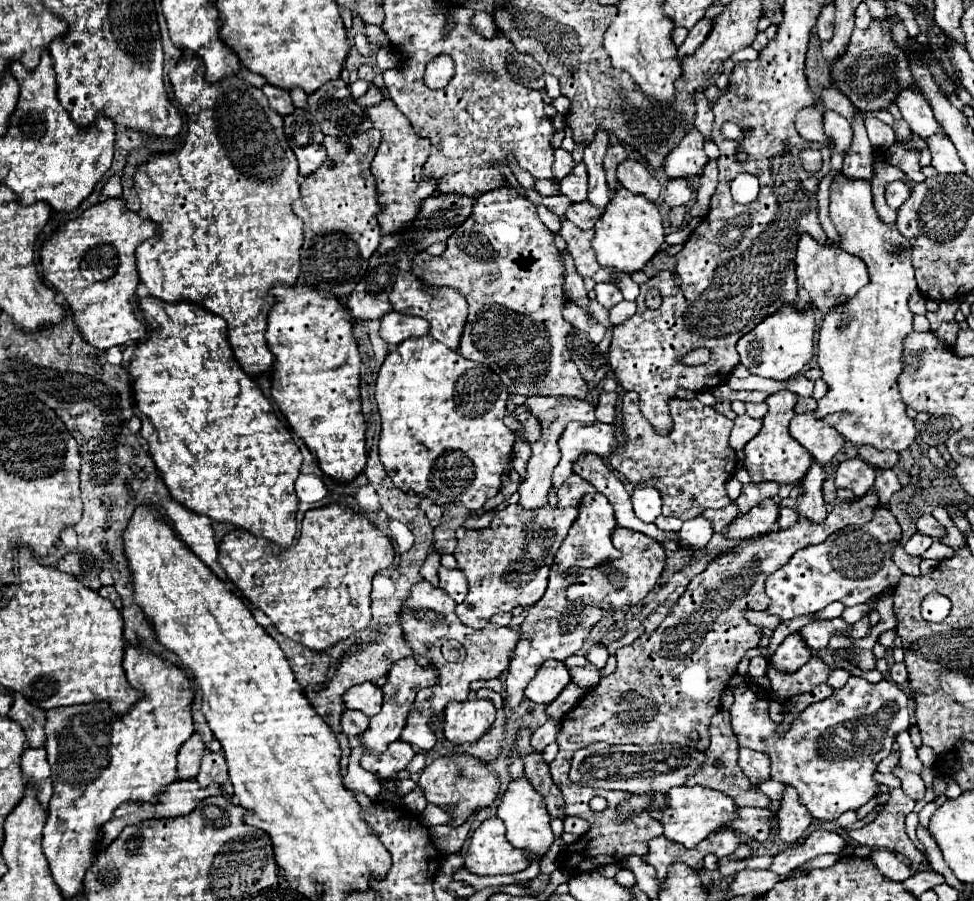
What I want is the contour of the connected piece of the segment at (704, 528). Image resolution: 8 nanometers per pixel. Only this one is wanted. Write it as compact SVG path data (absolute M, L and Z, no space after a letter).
M697 515L689 521L685 521L679 531L679 539L685 545L691 545L693 549L703 549L711 537L713 537L713 525L703 515Z

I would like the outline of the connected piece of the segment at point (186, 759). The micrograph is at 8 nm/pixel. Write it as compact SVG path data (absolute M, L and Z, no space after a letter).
M197 733L191 735L191 739L187 739L181 749L179 749L179 765L177 765L177 773L179 779L195 779L197 771L199 771L199 763L201 763L201 755L205 751L205 743L201 741L201 737Z

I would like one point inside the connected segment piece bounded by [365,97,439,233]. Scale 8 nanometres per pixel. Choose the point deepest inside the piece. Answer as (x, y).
(397, 165)

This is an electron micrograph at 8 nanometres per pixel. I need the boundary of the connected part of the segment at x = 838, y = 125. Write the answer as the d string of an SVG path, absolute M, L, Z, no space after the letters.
M825 111L823 113L823 127L825 127L825 135L831 141L829 151L831 153L843 153L851 143L851 125L849 125L849 121L843 115L835 113L835 111Z

